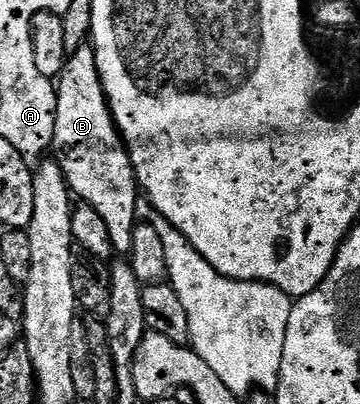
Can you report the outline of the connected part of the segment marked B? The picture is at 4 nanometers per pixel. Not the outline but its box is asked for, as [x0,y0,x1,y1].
[51,46,139,254]

